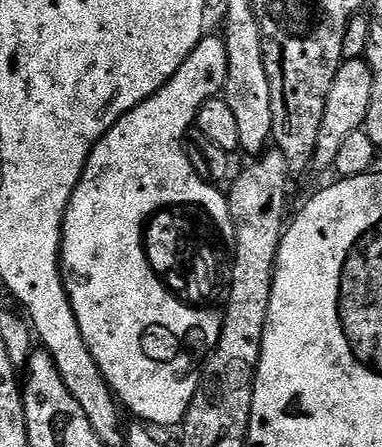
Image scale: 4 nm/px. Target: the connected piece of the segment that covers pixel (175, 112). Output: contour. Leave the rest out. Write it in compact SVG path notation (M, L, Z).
M203 37L193 48L193 52L189 52L189 56L181 64L181 68L177 68L174 76L157 93L146 98L141 104L134 106L127 114L122 114L112 124L110 130L95 143L95 147L91 149L90 156L87 157L87 163L83 166L81 180L73 192L70 204L67 205L67 215L63 218L61 269L63 272L63 281L67 288L67 295L71 301L71 307L77 316L77 324L79 325L81 336L85 340L85 344L89 348L93 360L99 365L99 371L102 372L103 378L106 380L108 386L110 386L112 394L115 395L116 399L124 407L127 405L139 417L136 419L142 420L152 427L178 427L182 423L183 418L187 414L189 404L195 395L195 389L199 383L201 363L208 353L209 344L214 344L219 338L219 326L216 323L211 323L213 322L212 315L184 311L175 302L171 301L168 294L163 294L163 290L159 290L159 282L155 282L155 278L151 278L151 270L147 270L147 264L144 262L144 254L139 251L139 232L142 229L145 218L155 215L159 209L165 207L165 204L170 202L188 202L191 206L202 208L207 203L207 189L211 187L212 183L205 182L196 172L194 164L187 155L185 139L188 137L188 131L194 127L195 117L201 108L201 104L205 104L205 100L222 95L226 75L227 49L225 48L222 37Z

